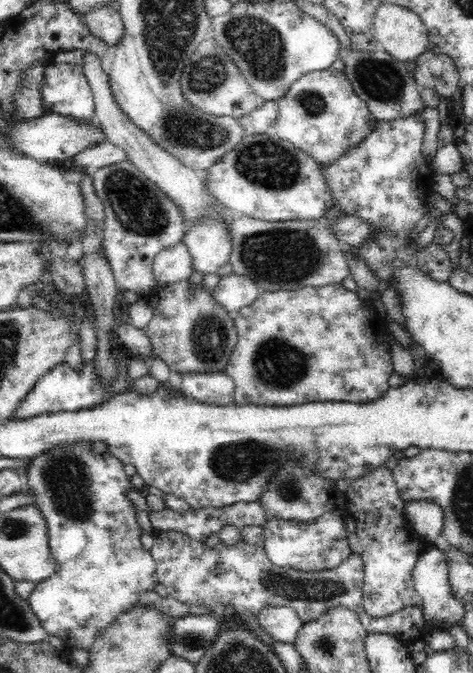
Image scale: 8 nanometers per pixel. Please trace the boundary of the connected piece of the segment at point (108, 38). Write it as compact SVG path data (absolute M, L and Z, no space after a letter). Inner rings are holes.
M103 5L102 8L90 9L81 20L89 28L93 36L100 38L103 42L114 46L122 38L122 18L113 6Z

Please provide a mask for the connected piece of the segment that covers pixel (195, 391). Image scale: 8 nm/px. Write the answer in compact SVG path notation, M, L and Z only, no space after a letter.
M225 371L182 373L180 391L186 397L211 405L234 404L235 382Z

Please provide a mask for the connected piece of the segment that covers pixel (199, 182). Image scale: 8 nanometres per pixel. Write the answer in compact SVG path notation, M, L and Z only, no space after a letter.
M86 50L81 59L83 62L83 73L91 86L95 100L96 122L102 127L106 140L126 150L126 160L132 161L140 169L140 172L146 175L149 181L154 181L170 199L174 200L174 203L178 204L178 207L182 208L182 213L186 216L186 231L195 223L195 220L202 216L210 215L210 206L208 205L208 198L206 198L202 174L193 168L188 168L178 157L174 157L172 153L160 147L154 141L154 137L150 136L150 133L142 131L123 112L121 106L118 105L118 101L116 101L116 97L112 95L109 75L104 71L100 56Z

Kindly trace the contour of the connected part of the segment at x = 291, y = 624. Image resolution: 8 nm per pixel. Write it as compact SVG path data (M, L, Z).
M266 606L257 612L257 618L259 626L272 640L284 644L293 644L299 628L304 624L290 607Z

